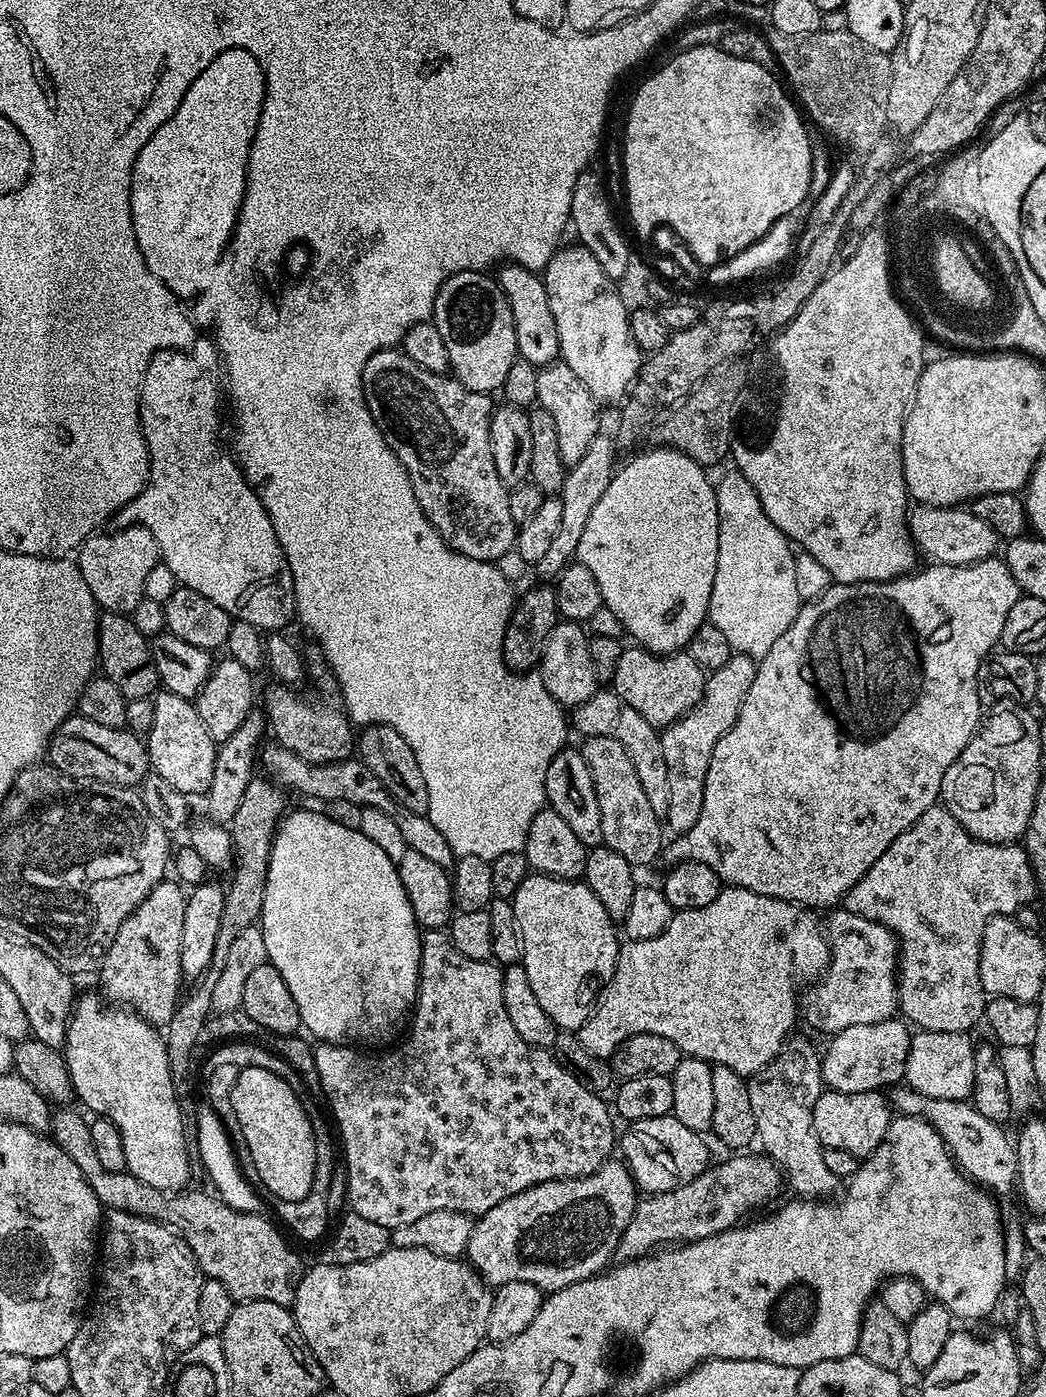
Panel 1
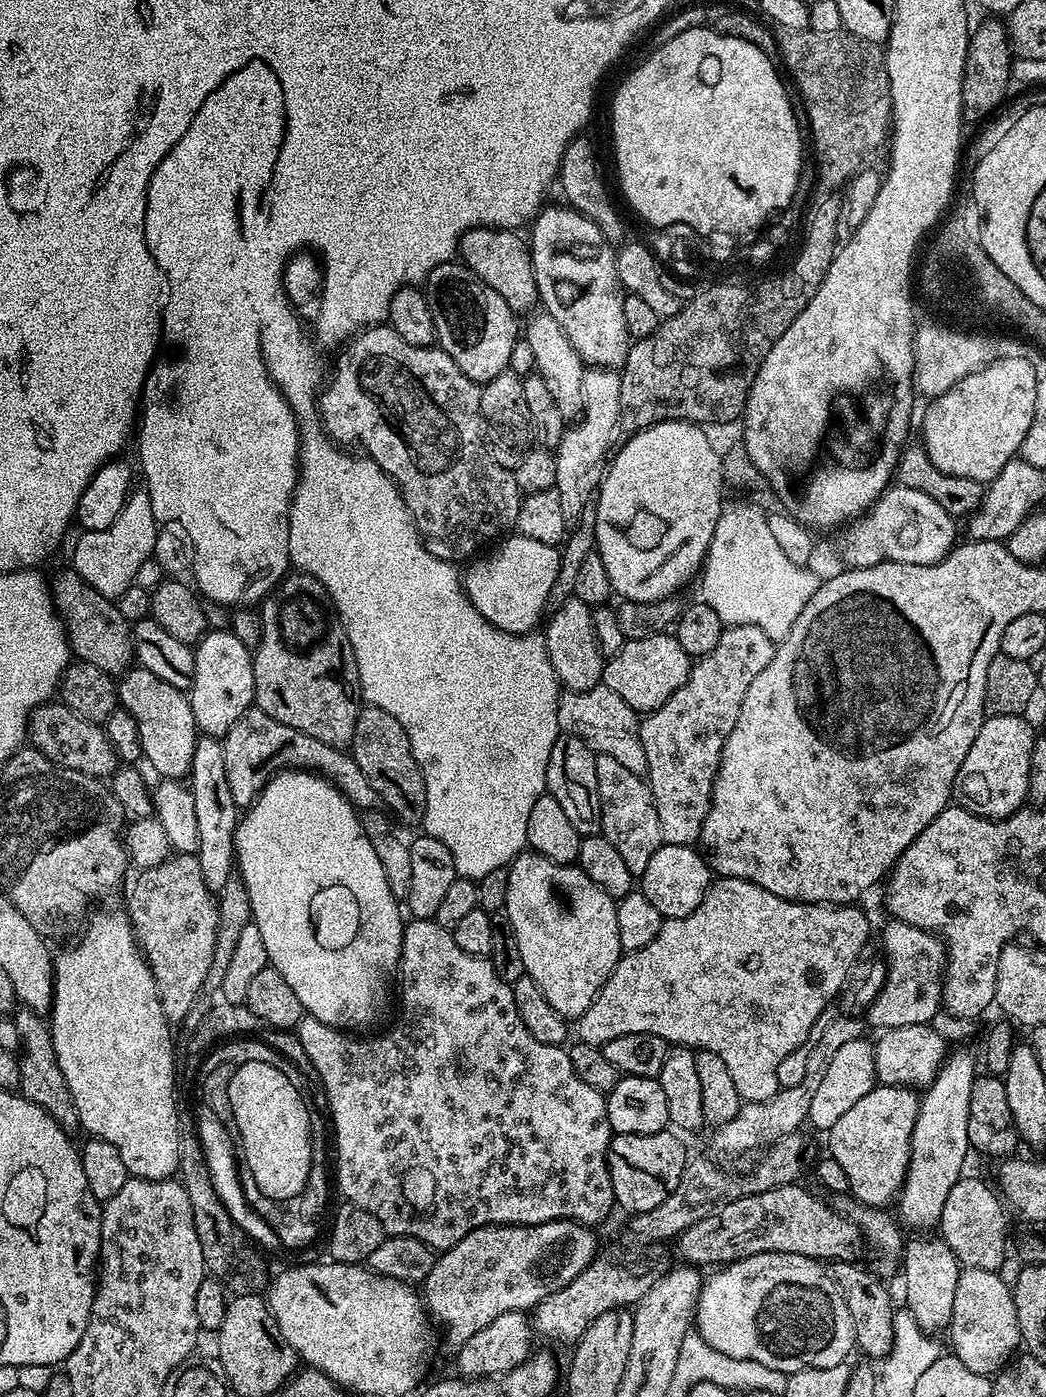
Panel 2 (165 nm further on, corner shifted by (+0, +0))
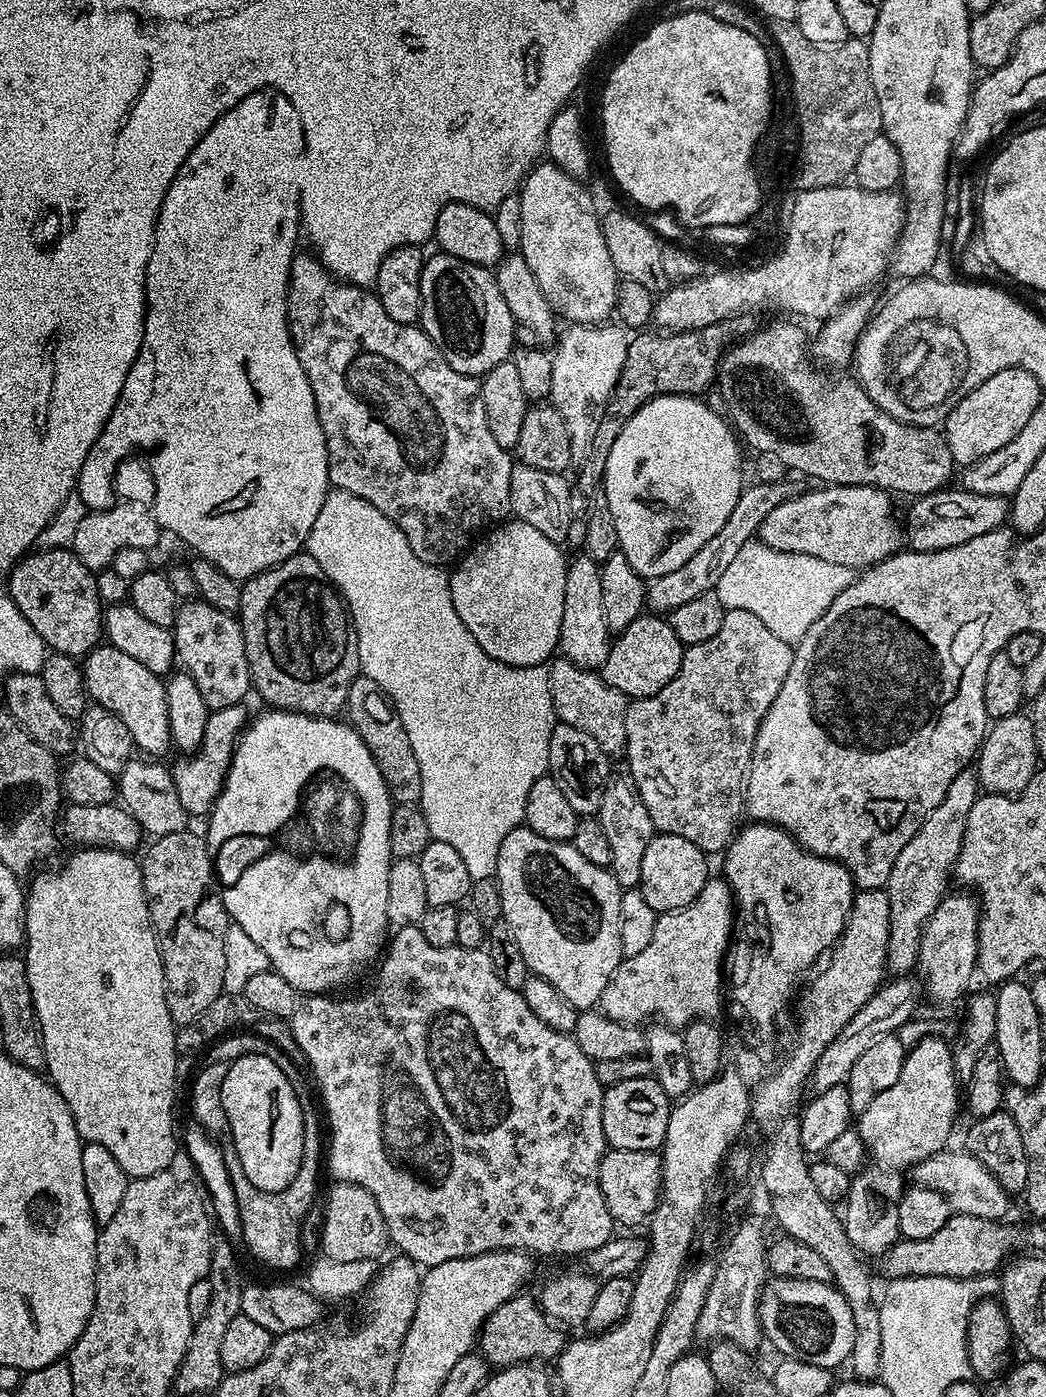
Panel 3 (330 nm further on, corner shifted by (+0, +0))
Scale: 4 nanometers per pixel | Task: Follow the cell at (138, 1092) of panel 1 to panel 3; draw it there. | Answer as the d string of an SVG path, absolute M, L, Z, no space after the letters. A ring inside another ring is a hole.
M81 847L65 862L64 868L36 880L32 884L32 892L27 893L24 905L24 939L22 959L26 966L26 978L30 982L30 994L34 998L34 1010L42 1030L42 1042L46 1050L47 1079L62 1094L66 1106L70 1106L70 1114L76 1123L81 1141L89 1144L101 1144L114 1154L118 1166L130 1178L149 1176L159 1172L167 1172L173 1167L172 1159L178 1148L176 1124L172 1121L172 1107L176 1104L176 1038L177 1025L170 1018L170 1010L166 1006L166 990L164 985L164 963L160 953L160 944L156 940L156 931L150 918L146 890L142 882L140 860L135 855L119 852L113 848Z

